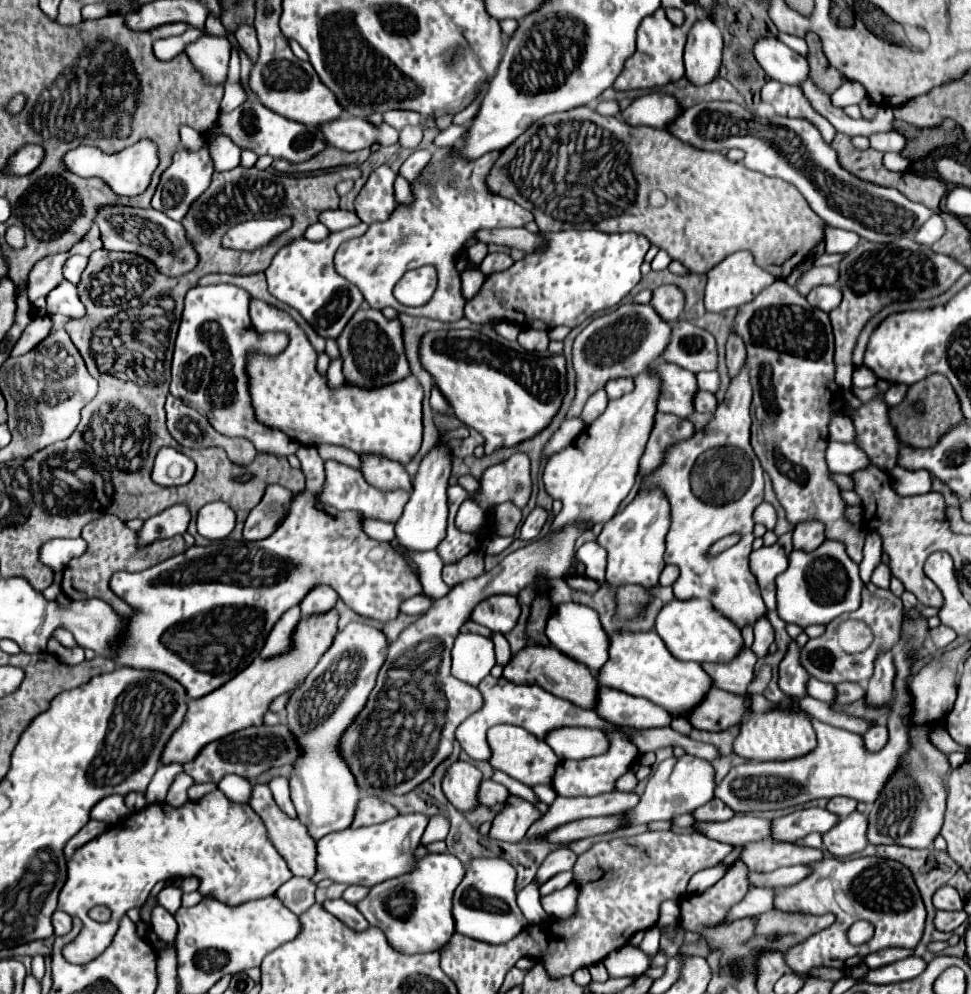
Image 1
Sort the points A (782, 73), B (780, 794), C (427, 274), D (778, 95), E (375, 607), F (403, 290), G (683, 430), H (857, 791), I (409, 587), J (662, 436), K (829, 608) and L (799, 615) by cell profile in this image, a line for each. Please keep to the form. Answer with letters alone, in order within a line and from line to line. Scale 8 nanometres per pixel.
A
B H
C F
D
E I
G J
K L

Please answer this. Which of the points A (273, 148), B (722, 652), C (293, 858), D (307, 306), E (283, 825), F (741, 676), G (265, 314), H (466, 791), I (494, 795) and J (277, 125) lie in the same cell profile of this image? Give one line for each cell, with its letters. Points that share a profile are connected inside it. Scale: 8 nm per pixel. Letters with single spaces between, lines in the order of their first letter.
A J
B
C E
D
F
G
H
I

